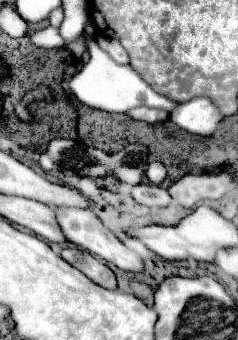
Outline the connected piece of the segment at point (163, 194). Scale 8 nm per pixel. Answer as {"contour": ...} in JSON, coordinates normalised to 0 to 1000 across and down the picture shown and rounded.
{"contour":[[[647,541],[555,547],[555,582],[580,600],[630,606],[630,612],[672,612],[672,606],[714,606],[723,600],[706,553],[697,547],[647,547]]]}

